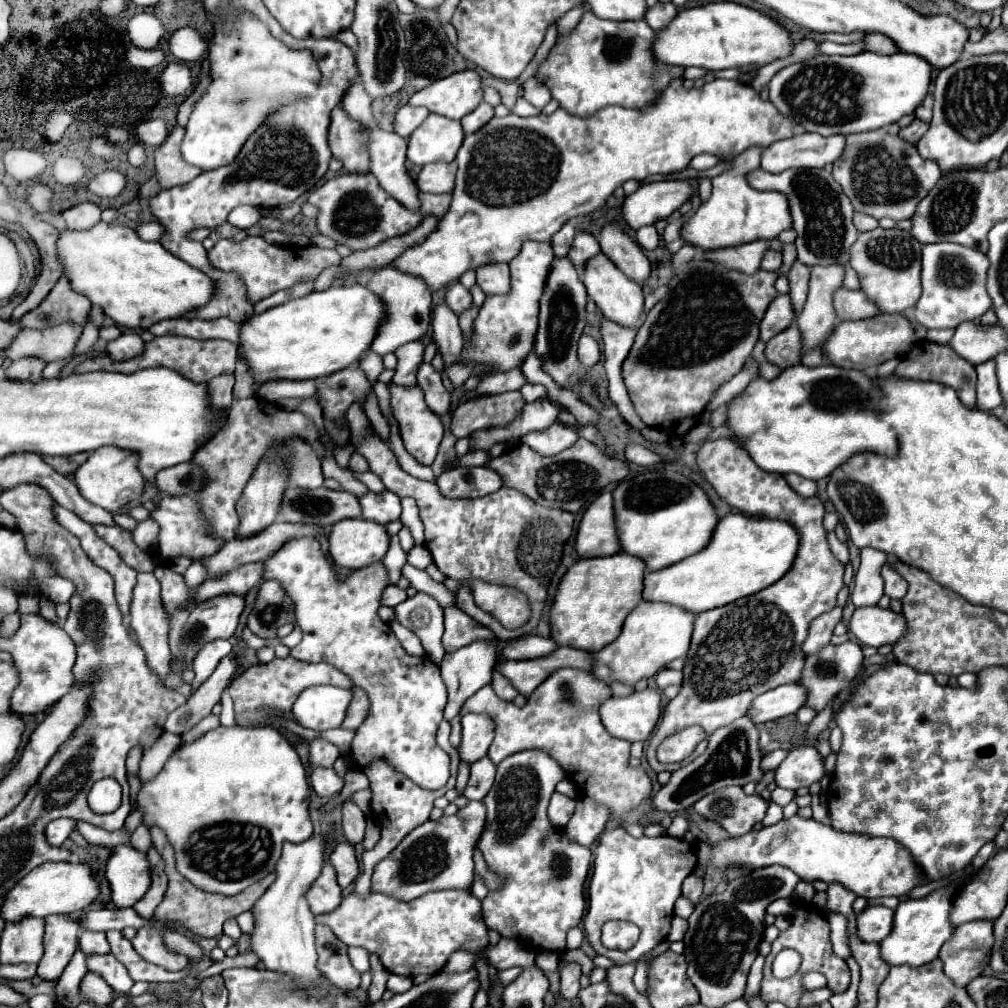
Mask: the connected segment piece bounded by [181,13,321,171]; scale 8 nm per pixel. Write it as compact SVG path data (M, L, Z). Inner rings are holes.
M251 13L229 15L223 25L215 25L215 35L209 41L209 63L213 83L205 95L197 101L181 143L181 153L185 163L199 167L201 171L211 171L229 165L241 151L247 137L263 123L263 119L277 107L295 101L297 97L309 97L319 83L319 67L309 51L293 51L281 41L277 41L269 29Z

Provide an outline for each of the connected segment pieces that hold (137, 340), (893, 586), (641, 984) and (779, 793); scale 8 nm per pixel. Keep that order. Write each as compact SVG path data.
M125 333L107 345L107 353L113 361L125 361L143 353L143 339L137 333Z
M889 557L881 569L881 575L885 579L885 595L891 599L903 599L907 593L907 581L899 573L895 573L893 561L895 557Z
M641 961L641 963L637 965L637 971L635 971L633 981L635 981L637 991L639 991L639 993L645 993L645 989L647 989L647 961Z
M777 787L773 793L771 793L771 801L773 803L777 803L777 805L787 805L791 799L793 799L793 791L789 791L789 789L781 789L781 787Z

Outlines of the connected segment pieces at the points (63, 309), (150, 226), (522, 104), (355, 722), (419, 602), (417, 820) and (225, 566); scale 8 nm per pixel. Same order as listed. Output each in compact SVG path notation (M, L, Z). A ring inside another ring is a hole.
M61 277L39 307L25 313L21 319L13 323L19 325L21 329L45 329L51 325L61 325L63 321L75 321L83 325L89 309L91 309L89 299L75 293L69 281Z
M141 221L135 231L145 241L159 241L161 235L163 235L163 227L159 227L159 223L145 223L145 221Z
M519 97L517 103L515 103L515 107L513 107L513 113L519 115L519 117L531 117L531 115L539 115L541 111L535 109L531 103L527 103L523 97Z
M355 689L353 693L353 701L349 705L349 711L347 711L347 717L343 721L341 727L345 729L357 729L361 725L361 721L365 721L367 717L367 709L369 709L369 701L367 701L367 693L363 693L363 689Z
M417 593L415 597L409 597L407 601L399 603L395 607L395 619L421 639L425 655L431 657L435 665L443 661L443 609L435 599L431 599L431 595Z
M441 721L437 731L439 731L439 747L451 757L451 777L449 777L449 781L447 781L447 785L445 785L443 789L439 789L439 791L427 791L427 789L415 785L409 777L403 777L403 773L395 771L395 769L393 769L391 765L387 765L387 761L383 761L383 759L377 759L377 761L373 761L371 765L367 765L367 767L363 769L363 773L367 775L367 779L369 779L369 783L371 783L371 791L373 791L373 803L371 803L371 807L373 807L377 825L379 825L379 829L381 829L381 839L379 839L379 843L377 843L373 849L369 849L369 851L363 853L363 859L361 859L361 861L363 861L363 871L361 871L359 877L355 879L355 893L359 893L361 897L367 897L367 895L371 893L371 873L373 873L375 865L377 865L383 857L387 857L387 855L403 841L403 837L405 837L409 831L413 831L417 825L421 825L421 823L425 823L425 821L429 819L431 809L433 809L433 801L435 801L437 797L445 795L449 789L455 787L457 765L459 765L459 753L457 753L457 749L451 747L451 743L449 743L451 725L449 725L447 721Z
M275 521L273 525L269 525L265 531L261 531L259 535L253 535L249 539L231 539L225 543L225 547L215 553L213 557L207 557L203 559L203 565L207 567L207 573L211 579L217 579L233 569L237 569L239 565L245 565L245 563L253 563L253 561L267 561L267 557L271 557L277 549L281 549L287 541L291 539L299 539L299 537L311 537L315 541L319 541L323 537L329 537L329 529L319 529L319 525L295 525L295 523L279 523ZM323 531L323 533L319 533Z

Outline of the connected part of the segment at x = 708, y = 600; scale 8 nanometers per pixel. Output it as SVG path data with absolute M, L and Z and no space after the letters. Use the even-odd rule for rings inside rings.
M733 513L719 521L707 549L671 567L647 573L643 599L673 603L695 615L717 609L779 581L791 569L797 549L799 533L791 523Z

